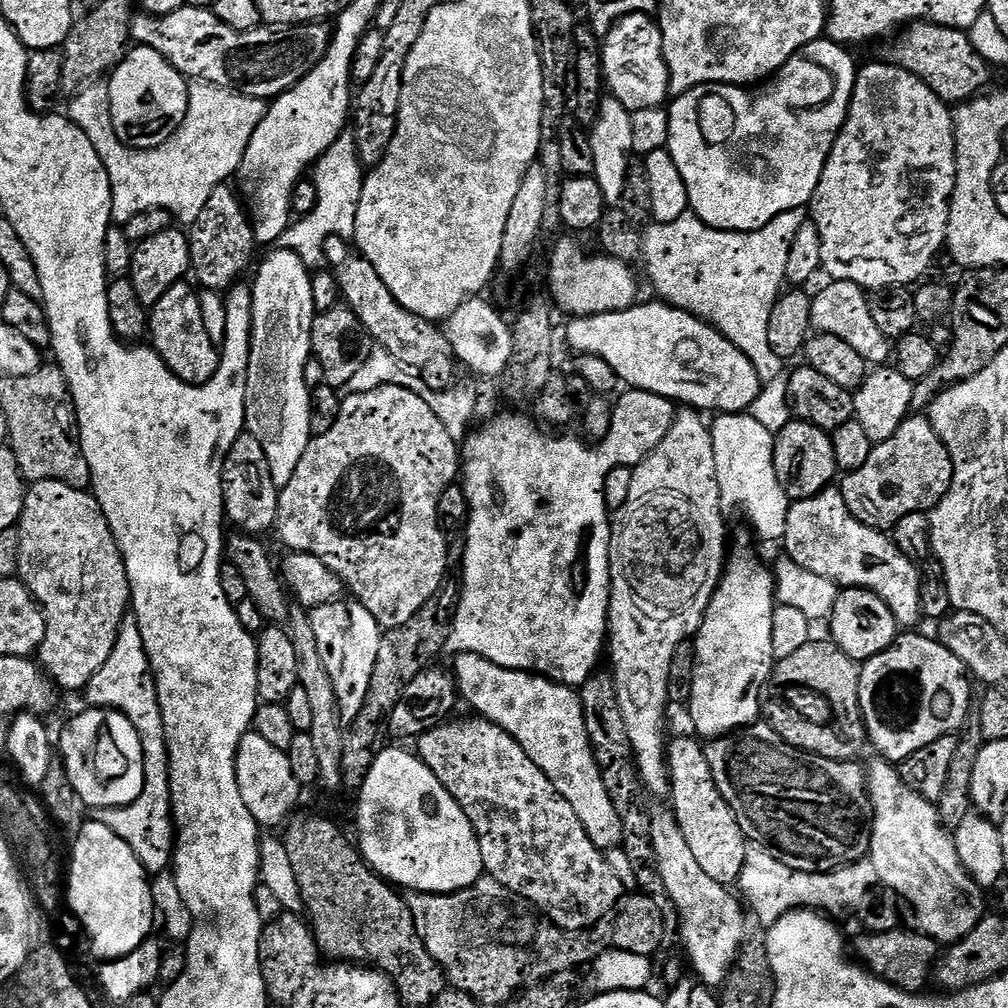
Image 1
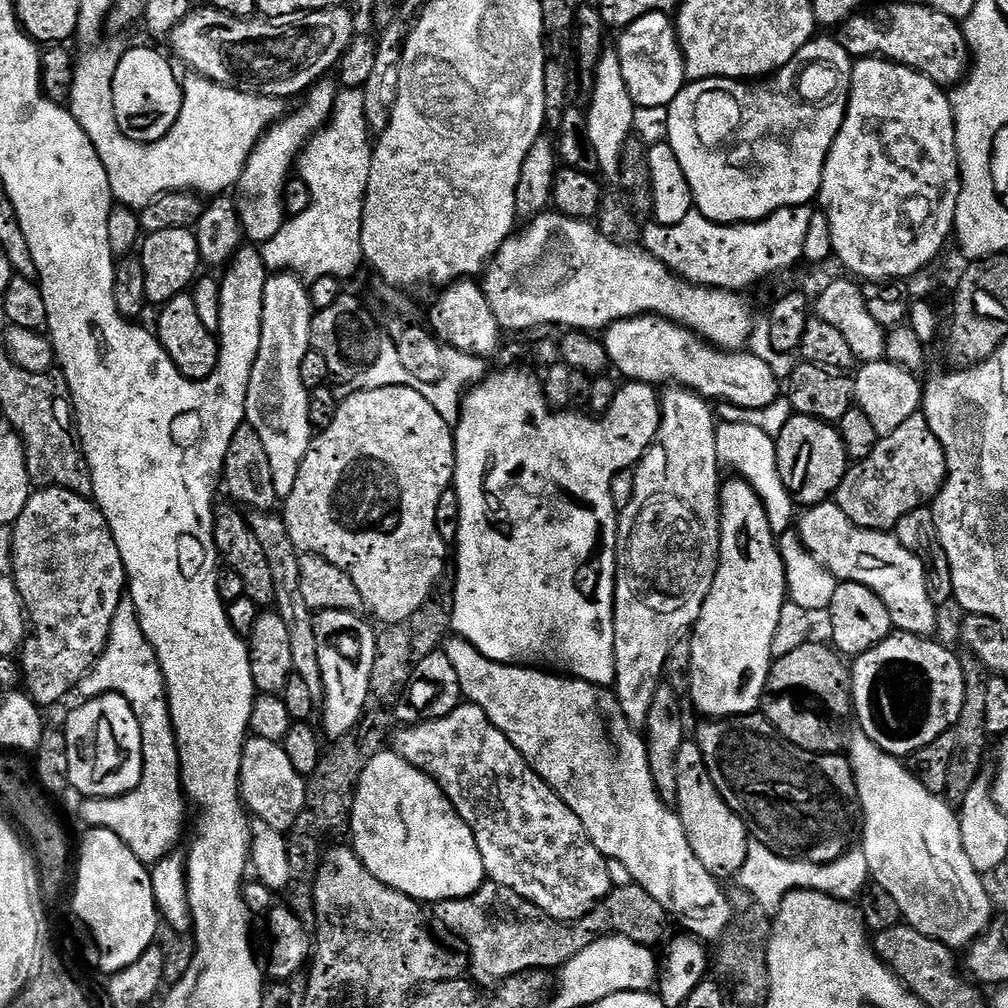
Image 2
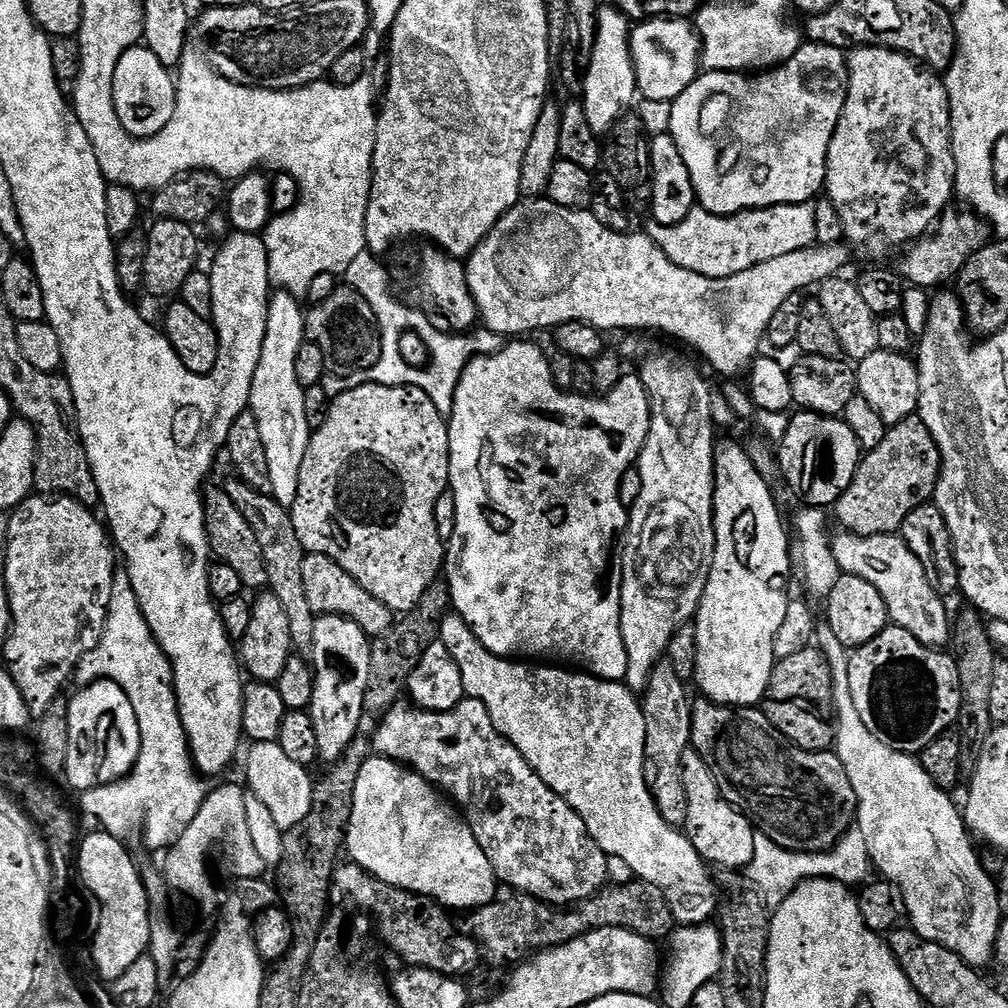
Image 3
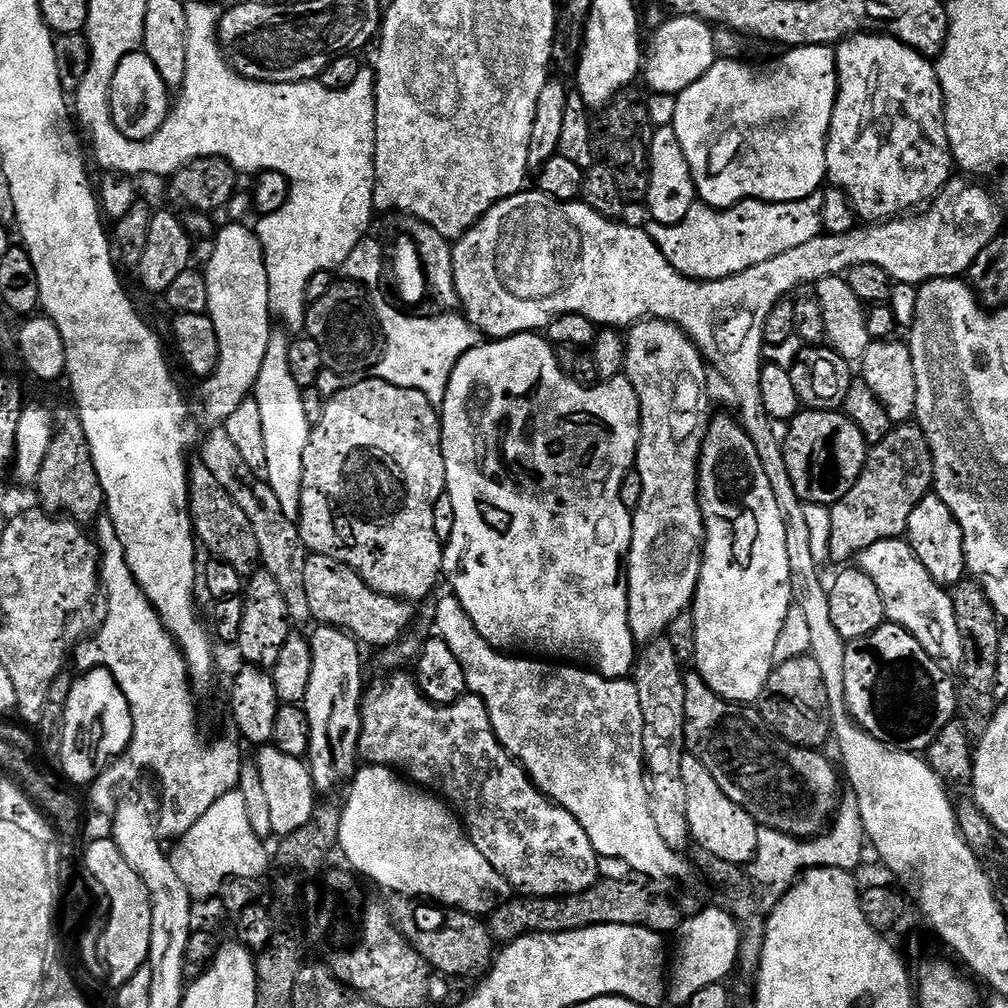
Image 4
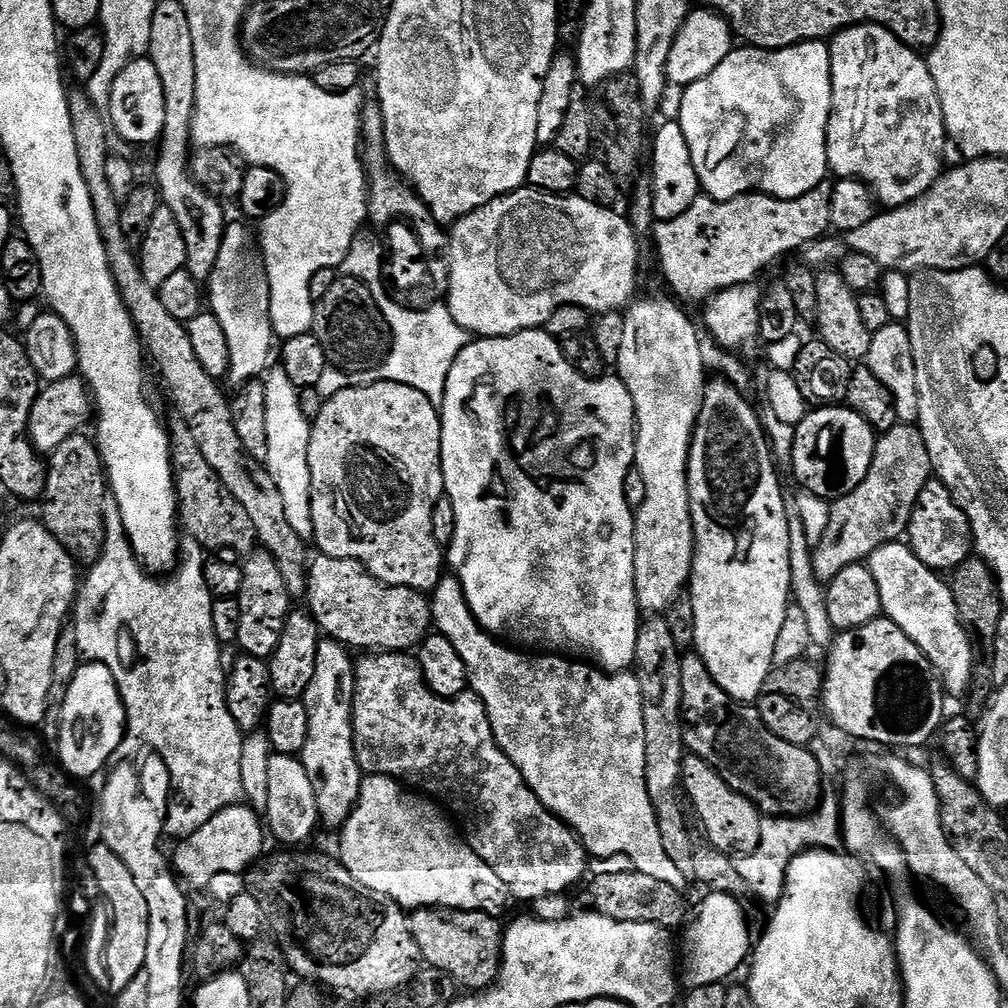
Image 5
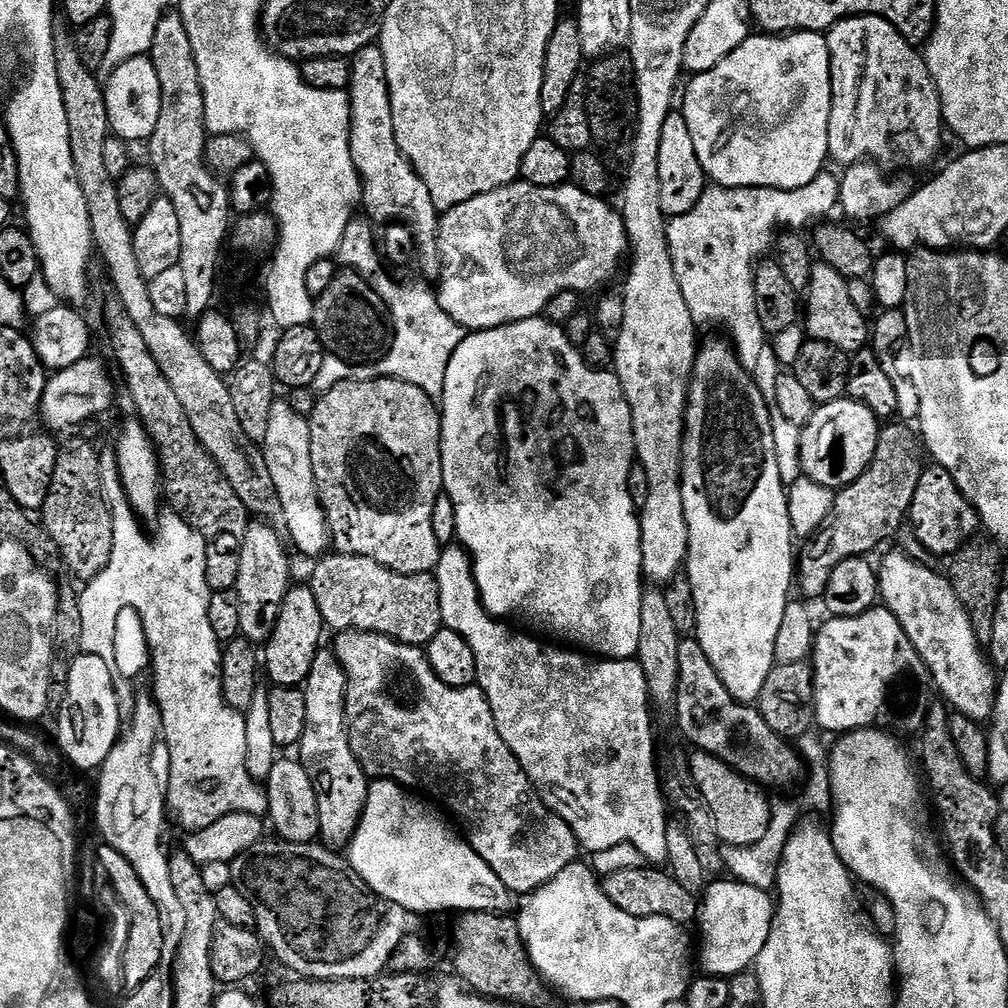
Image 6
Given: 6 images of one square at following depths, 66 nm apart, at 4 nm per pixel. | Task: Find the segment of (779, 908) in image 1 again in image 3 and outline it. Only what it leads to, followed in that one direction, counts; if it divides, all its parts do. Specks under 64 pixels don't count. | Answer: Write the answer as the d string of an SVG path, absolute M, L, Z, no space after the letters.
M852 827L843 838L827 852L796 852L778 847L768 836L757 833L755 840L755 858L752 863L752 881L762 890L774 889L789 892L798 885L801 880L814 877L826 877L840 881L849 886L861 885L870 873L871 860L866 849L866 838L863 837L859 827Z

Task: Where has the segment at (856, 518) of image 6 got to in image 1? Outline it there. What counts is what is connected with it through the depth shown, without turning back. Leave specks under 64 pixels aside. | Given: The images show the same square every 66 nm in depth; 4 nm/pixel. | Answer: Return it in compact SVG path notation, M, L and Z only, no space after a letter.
M912 414L902 422L902 426L898 426L898 430L894 430L894 434L890 434L890 438L886 438L886 442L873 447L870 458L866 458L863 466L853 472L843 473L838 487L850 514L854 514L858 522L871 528L891 530L898 522L902 522L902 518L906 518L906 514L931 513L950 490L953 478L954 462L950 458L950 450L934 430L931 420L924 414Z

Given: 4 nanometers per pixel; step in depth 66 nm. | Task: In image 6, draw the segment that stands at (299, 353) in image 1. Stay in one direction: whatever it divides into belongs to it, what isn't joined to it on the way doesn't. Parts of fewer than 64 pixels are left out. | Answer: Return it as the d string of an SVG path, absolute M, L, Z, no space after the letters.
M277 402L270 410L270 427L263 445L266 466L270 466L270 478L278 490L282 502L282 524L288 527L291 547L304 556L319 558L329 551L330 537L324 508L316 495L314 466L310 462L310 426L305 417L299 416L286 402Z

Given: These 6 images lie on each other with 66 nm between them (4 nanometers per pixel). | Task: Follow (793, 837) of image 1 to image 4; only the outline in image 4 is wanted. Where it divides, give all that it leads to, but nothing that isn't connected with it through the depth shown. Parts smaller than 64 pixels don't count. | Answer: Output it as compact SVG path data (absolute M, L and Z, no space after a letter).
M695 670L684 673L686 686L686 730L684 742L687 751L697 756L710 770L714 782L722 786L722 794L732 802L738 802L755 818L761 828L772 828L784 832L788 836L799 838L818 837L825 831L824 819L836 808L836 795L840 792L840 784L836 781L838 768L823 755L823 751L814 748L800 748L796 744L786 742L762 718L759 707L736 704L732 700L723 700Z

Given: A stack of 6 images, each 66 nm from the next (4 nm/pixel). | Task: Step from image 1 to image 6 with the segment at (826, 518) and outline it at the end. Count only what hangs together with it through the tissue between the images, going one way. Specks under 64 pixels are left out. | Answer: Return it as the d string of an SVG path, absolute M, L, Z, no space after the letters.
M892 552L884 561L879 561L878 575L883 607L890 609L906 630L914 650L928 667L939 695L941 692L959 715L977 722L991 721L998 676L985 649L977 642L968 611L960 605L951 584L941 573L939 576L934 569L911 560L904 552Z

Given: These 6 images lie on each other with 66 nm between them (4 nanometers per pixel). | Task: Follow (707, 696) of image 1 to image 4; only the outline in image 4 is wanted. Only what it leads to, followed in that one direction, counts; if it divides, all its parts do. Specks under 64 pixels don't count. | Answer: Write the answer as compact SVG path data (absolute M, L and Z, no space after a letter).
M713 415L708 422L708 433L704 439L703 454L700 460L700 509L703 512L704 529L707 538L704 540L704 561L702 562L702 574L698 578L696 587L696 599L692 602L691 611L694 614L694 622L699 626L698 646L696 647L695 671L723 700L732 700L736 704L745 706L759 701L762 690L770 678L773 670L774 645L778 638L778 630L782 630L782 622L786 622L786 614L792 609L792 588L790 582L790 554L786 546L786 523L783 522L782 512L778 508L778 500L771 488L770 478L759 458L758 448L750 438L750 434L744 429L740 420L735 415Z

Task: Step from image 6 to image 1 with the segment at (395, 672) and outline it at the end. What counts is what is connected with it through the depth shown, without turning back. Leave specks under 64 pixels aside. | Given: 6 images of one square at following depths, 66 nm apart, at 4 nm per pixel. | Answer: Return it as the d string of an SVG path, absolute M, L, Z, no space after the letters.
M483 718L472 719L476 720L460 720L457 724L444 722L431 728L428 732L424 732L415 741L415 755L419 756L426 766L430 766L430 770L434 770L434 778L438 778L438 782L442 782L442 786L446 786L446 790L454 798L454 802L458 802L458 806L462 806L466 818L470 818L472 829L478 838L478 846L482 850L482 862L487 875L493 876L495 880L502 882L502 886L514 890L514 894L531 902L533 908L546 914L548 919L560 928L564 928L568 932L582 932L585 928L593 928L602 918L609 916L616 909L616 903L626 895L626 889L618 880L618 875L608 865L607 855L598 846L594 846L590 834L582 826L582 822L578 822L578 814L574 814L570 802L566 802L566 798L562 798L562 794L558 794L558 790L554 790L550 778L546 778L546 774L542 774L542 770L538 770L538 766L534 766L534 762L530 762L526 750L522 750L522 746L518 746L518 742L514 742L514 738L510 738L510 734L506 734L506 730L502 730L494 722Z

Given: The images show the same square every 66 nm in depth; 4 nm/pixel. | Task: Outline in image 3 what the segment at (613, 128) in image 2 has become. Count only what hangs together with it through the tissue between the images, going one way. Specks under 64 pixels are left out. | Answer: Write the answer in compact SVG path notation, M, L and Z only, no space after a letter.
M604 6L596 18L596 41L590 66L584 71L582 103L590 130L601 138L607 137L614 125L637 103L636 71L632 61L632 28L630 21L619 8Z

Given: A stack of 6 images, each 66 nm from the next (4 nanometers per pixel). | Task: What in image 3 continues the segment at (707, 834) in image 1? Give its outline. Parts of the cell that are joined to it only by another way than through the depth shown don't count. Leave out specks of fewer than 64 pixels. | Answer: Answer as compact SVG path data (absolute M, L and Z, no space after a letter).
M689 750L686 754L682 754L682 782L686 790L686 822L682 826L688 840L694 846L694 850L698 850L698 854L709 865L715 866L720 870L744 870L753 863L755 858L755 840L757 831L753 821L749 820L743 812L730 802L726 802L726 798L718 790L716 779L710 774L710 770L706 766L706 762L702 762L700 755Z

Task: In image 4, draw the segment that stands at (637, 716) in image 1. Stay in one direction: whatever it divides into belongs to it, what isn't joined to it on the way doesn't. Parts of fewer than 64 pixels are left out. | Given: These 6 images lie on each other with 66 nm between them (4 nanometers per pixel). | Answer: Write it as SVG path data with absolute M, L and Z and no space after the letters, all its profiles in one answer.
M649 318L633 324L627 329L626 343L628 357L624 372L629 382L634 386L640 402L640 445L636 451L634 471L642 478L642 502L632 512L632 541L626 557L626 579L628 582L628 617L630 618L630 630L637 645L643 646L650 641L663 637L668 631L670 622L678 618L678 614L689 611L693 600L696 599L696 587L698 578L702 574L702 562L704 561L704 540L707 538L704 529L703 512L700 509L700 460L703 454L704 439L708 433L708 372L706 361L696 346L696 341L684 331L678 324L663 318Z

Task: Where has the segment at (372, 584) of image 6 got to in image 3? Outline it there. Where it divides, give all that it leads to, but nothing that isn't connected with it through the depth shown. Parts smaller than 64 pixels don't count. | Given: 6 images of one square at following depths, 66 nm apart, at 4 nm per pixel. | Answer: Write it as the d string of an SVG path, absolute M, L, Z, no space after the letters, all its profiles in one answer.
M307 553L302 562L302 583L306 589L306 598L310 601L310 610L314 610L317 616L341 616L350 622L358 622L360 629L369 638L375 638L383 634L386 630L390 630L394 623L394 614L382 602L378 602L378 598L374 598L374 594L370 594L370 590L366 590L357 580L350 574L346 574L346 570L342 570L342 566L338 566L338 562L334 562L334 558L326 558L326 554Z

